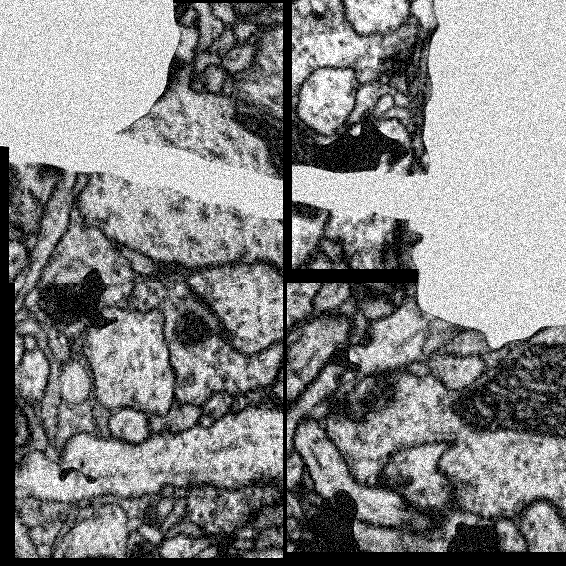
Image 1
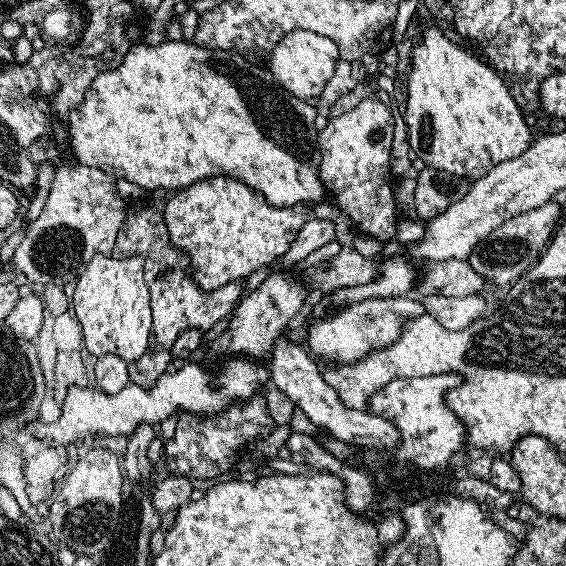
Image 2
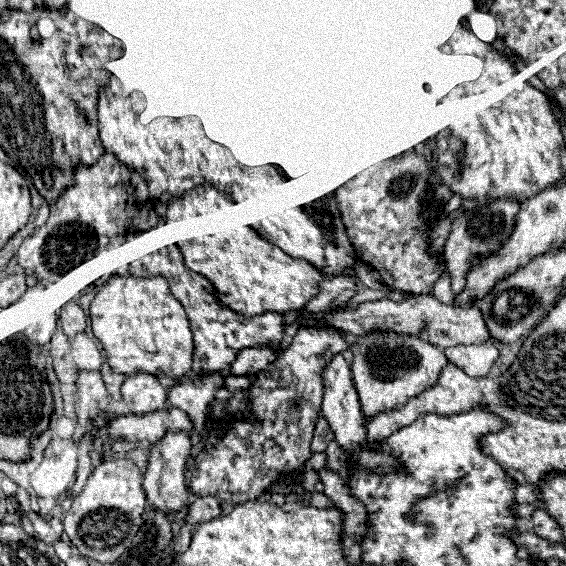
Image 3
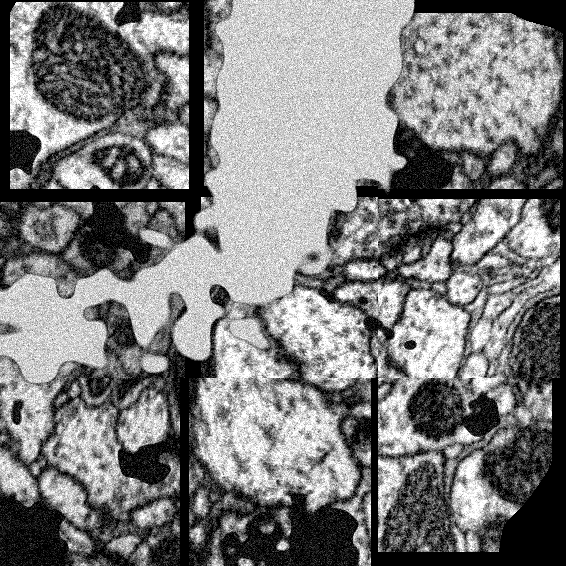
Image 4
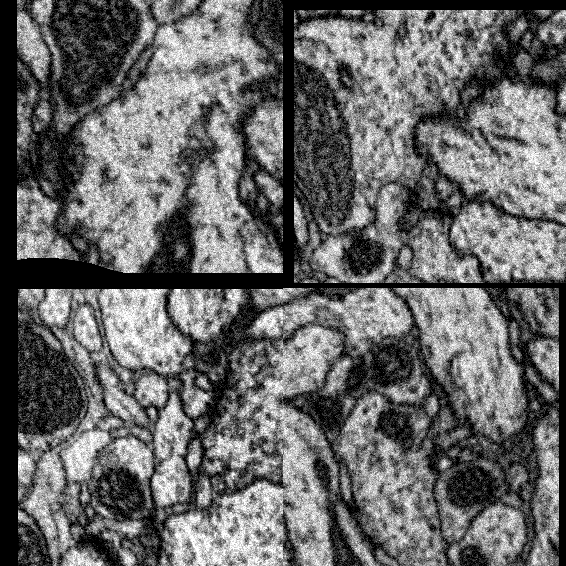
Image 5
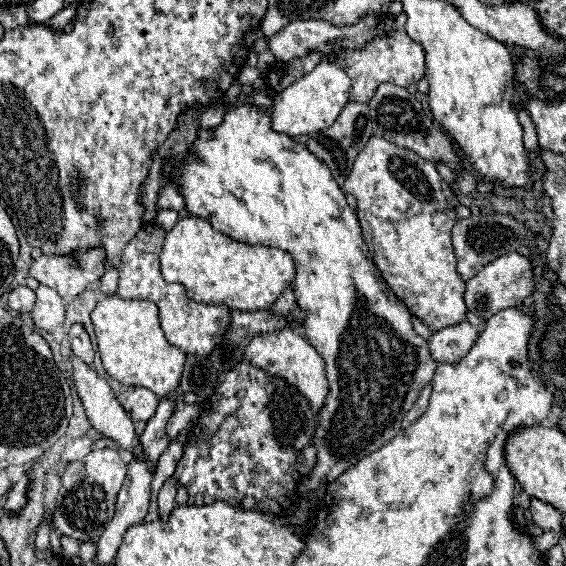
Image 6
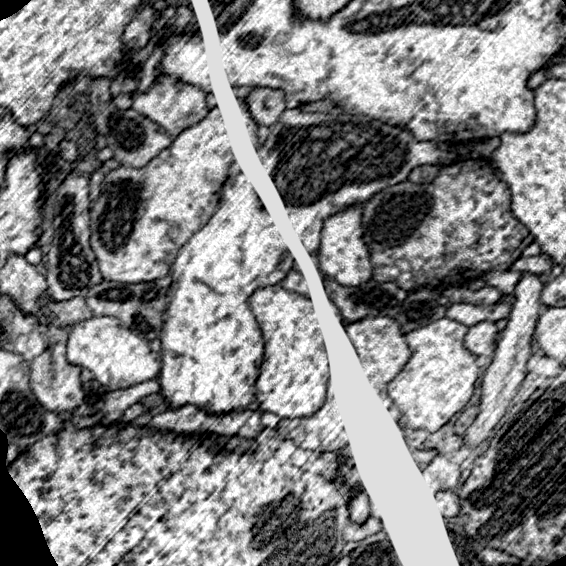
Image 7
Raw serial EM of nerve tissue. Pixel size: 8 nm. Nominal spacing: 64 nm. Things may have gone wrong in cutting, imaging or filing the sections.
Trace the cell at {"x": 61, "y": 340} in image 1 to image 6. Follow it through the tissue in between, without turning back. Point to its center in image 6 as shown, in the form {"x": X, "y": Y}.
{"x": 79, "y": 340}

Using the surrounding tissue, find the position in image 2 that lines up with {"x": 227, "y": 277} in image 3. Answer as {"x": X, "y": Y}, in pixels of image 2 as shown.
{"x": 199, "y": 251}

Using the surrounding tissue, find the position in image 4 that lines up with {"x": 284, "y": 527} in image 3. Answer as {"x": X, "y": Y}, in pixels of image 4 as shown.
{"x": 408, "y": 98}

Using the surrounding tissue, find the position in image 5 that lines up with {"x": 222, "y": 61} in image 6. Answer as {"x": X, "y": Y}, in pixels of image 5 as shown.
{"x": 501, "y": 50}

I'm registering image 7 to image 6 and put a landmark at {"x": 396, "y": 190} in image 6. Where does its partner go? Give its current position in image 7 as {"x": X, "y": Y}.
{"x": 134, "y": 236}

